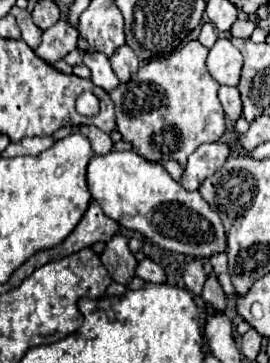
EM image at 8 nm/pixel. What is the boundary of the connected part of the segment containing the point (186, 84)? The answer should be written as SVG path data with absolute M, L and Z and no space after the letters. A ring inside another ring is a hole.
M190 41L170 55L152 59L140 67L134 81L120 83L110 91L116 109L116 131L148 163L174 159L184 167L192 151L204 143L216 143L224 135L226 117L218 101L220 85L210 77L206 57L208 49L198 41Z

